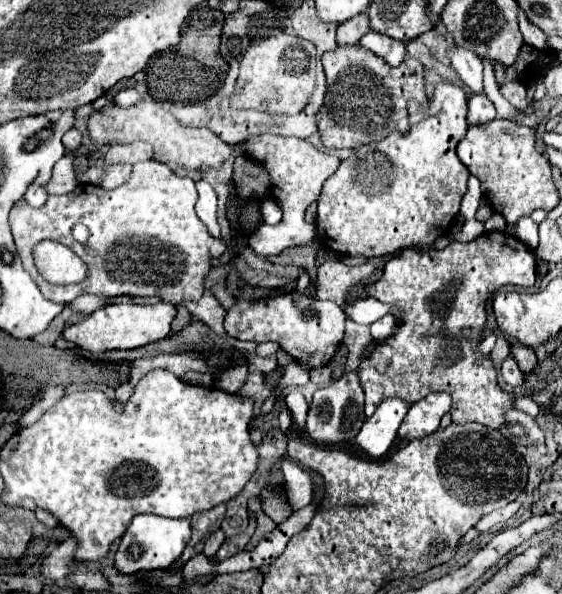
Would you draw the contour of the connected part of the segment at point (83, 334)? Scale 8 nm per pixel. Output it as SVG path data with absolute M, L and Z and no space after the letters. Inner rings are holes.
M115 303L115 305L107 305L103 309L93 311L89 317L85 317L79 323L67 325L63 329L63 337L91 353L103 353L109 349L135 349L167 337L171 331L171 321L175 313L177 309L171 303L157 303L157 305Z

